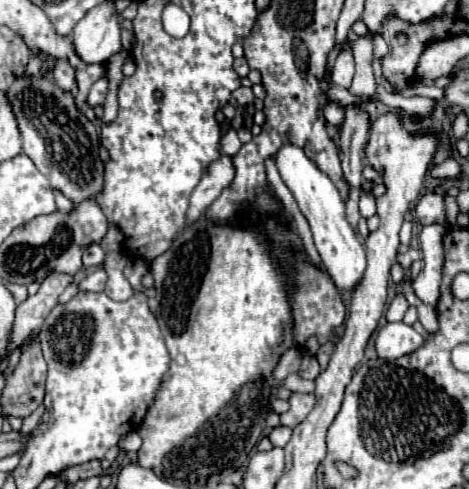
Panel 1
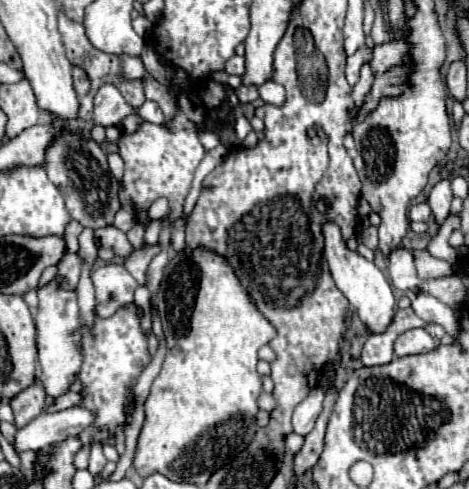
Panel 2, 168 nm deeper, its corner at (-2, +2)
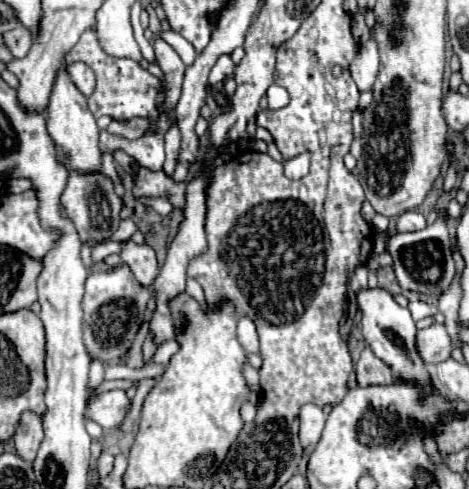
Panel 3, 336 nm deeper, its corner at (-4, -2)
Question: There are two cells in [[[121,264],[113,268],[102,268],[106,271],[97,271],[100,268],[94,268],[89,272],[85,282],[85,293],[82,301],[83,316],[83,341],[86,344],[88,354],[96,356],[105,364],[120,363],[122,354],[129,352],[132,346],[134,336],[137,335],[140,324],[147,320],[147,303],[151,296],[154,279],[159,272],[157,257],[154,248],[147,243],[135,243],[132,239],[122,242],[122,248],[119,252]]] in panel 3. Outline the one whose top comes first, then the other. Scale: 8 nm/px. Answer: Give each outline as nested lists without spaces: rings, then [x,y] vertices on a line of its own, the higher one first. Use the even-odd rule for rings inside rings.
[[[132,239],[122,242],[119,252],[121,264],[126,264],[134,278],[147,288],[152,288],[159,272],[154,248],[147,243],[135,243]]]
[[[126,264],[102,268],[106,271],[97,271],[99,269],[90,271],[85,282],[82,301],[83,341],[88,354],[102,359],[107,365],[120,363],[122,354],[129,352],[140,324],[149,317],[146,304],[152,288],[142,286]]]

